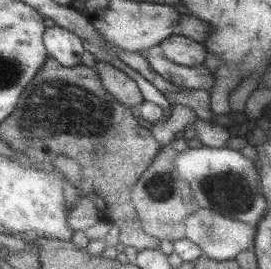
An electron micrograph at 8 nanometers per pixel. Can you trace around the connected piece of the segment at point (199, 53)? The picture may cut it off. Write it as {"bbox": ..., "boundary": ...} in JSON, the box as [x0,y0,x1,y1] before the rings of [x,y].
{"bbox":[160,34,208,65],"boundary":[[[182,34],[171,35],[160,44],[160,47],[172,61],[180,65],[202,65],[208,57],[206,45],[203,42]]]}

